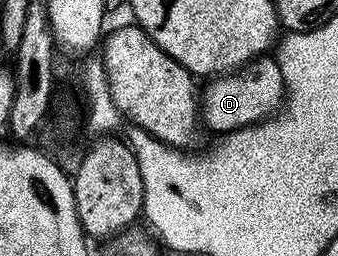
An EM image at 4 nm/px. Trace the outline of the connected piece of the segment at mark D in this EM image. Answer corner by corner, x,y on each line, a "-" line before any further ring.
273,56
255,58
240,72
222,74
206,82
209,83
203,86
199,118
204,127
206,124
209,129
218,130
216,133
221,136
272,118
281,109
287,93
283,72

